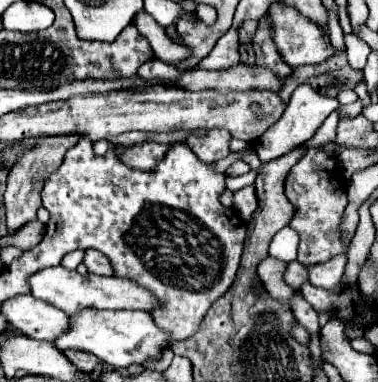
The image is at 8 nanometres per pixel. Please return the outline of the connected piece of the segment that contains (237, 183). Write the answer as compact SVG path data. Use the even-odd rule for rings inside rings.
M251 170L247 174L244 174L239 177L226 176L226 189L231 190L232 192L238 191L239 189L242 189L245 186L253 184L255 182L257 175L257 170Z

